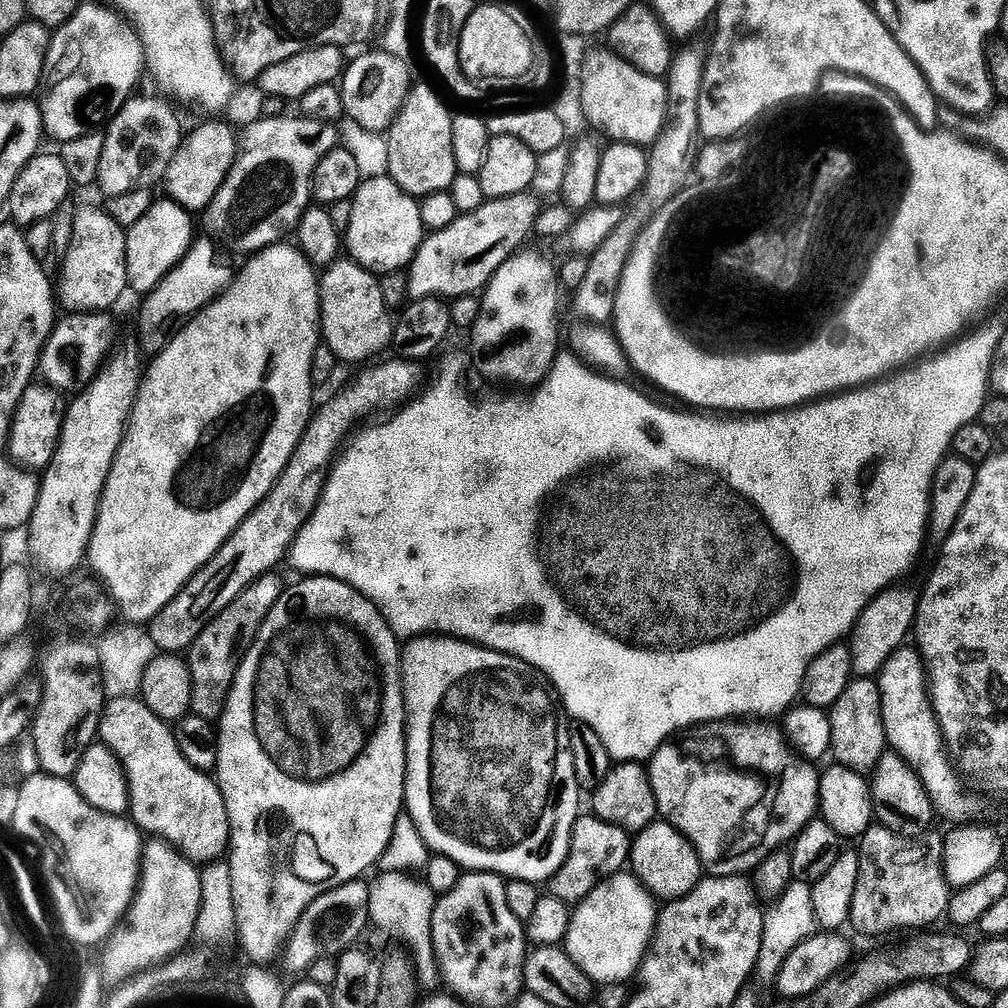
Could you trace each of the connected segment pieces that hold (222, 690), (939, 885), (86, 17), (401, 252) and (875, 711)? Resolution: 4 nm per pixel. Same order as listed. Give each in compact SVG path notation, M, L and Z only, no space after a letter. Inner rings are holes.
M276 574L261 576L233 604L226 606L226 610L222 610L222 614L218 614L218 618L214 618L210 622L210 626L206 626L206 630L202 630L202 634L188 649L186 659L188 661L188 669L192 675L191 715L200 719L197 721L216 722L223 716L224 707L228 704L228 696L232 692L232 683L236 681L236 675L240 669L240 663L244 661L245 654L255 642L256 635L259 634L261 626L264 625L265 618L278 602L280 595L284 593L285 587L285 581L280 581Z
M873 826L864 833L851 927L876 936L895 928L920 928L945 919L950 899L950 885L944 874L945 837L932 835L903 836L883 826Z
M81 3L80 8L70 18L70 22L66 22L51 33L46 65L46 87L42 92L44 100L39 101L40 115L45 116L48 112L62 110L62 124L70 124L68 106L81 104L84 108L86 102L97 102L100 95L112 95L108 100L109 106L112 107L111 111L121 112L128 105L129 100L137 95L136 87L139 86L140 75L144 72L144 60L146 64L146 52L144 56L144 48L140 45L141 33L139 31L136 33L131 26L133 27L115 7Z
M389 175L364 180L351 201L352 213L348 216L348 232L346 228L346 252L356 263L361 264L367 272L387 274L407 269L415 258L417 250L424 242L426 229L422 222L422 214L417 197L403 192Z
M856 678L849 684L846 694L830 709L832 721L831 755L835 763L861 774L876 771L886 751L884 719L880 701L880 685L872 678Z

